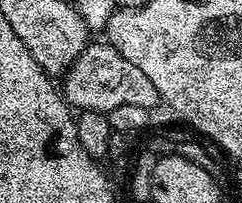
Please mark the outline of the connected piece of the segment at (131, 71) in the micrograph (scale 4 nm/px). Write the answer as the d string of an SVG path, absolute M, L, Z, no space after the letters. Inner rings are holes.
M101 41L102 43L93 42L87 44L85 50L82 51L80 57L73 63L73 65L66 72L62 84L63 98L70 104L71 108L75 110L104 112L109 114L112 109L116 109L121 105L139 105L139 107L146 110L155 110L155 106L161 104L159 97L159 90L156 85L143 72L140 67L128 61L119 50L109 42Z

